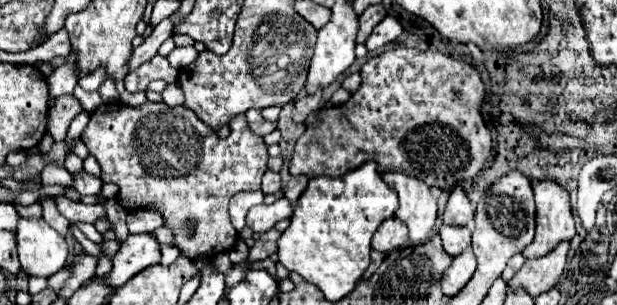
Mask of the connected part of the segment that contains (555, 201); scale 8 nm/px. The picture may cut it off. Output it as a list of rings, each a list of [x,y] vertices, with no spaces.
[[[551,178],[533,182],[537,230],[535,240],[523,250],[525,258],[541,258],[551,252],[561,240],[571,240],[575,232],[575,220],[571,214],[569,192]]]

